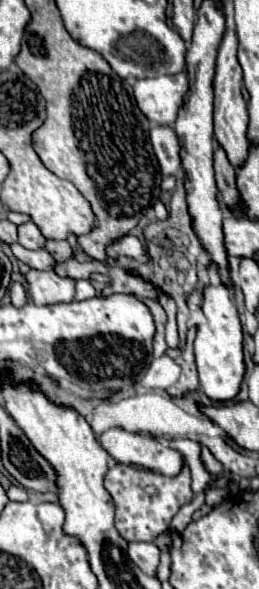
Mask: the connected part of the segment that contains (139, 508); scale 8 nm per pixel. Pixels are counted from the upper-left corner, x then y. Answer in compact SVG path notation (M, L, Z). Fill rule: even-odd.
M117 464L109 468L105 476L105 488L117 506L115 528L127 542L153 542L161 532L169 530L169 524L177 510L193 500L191 474L187 466L181 470L181 474L167 478L151 470Z

